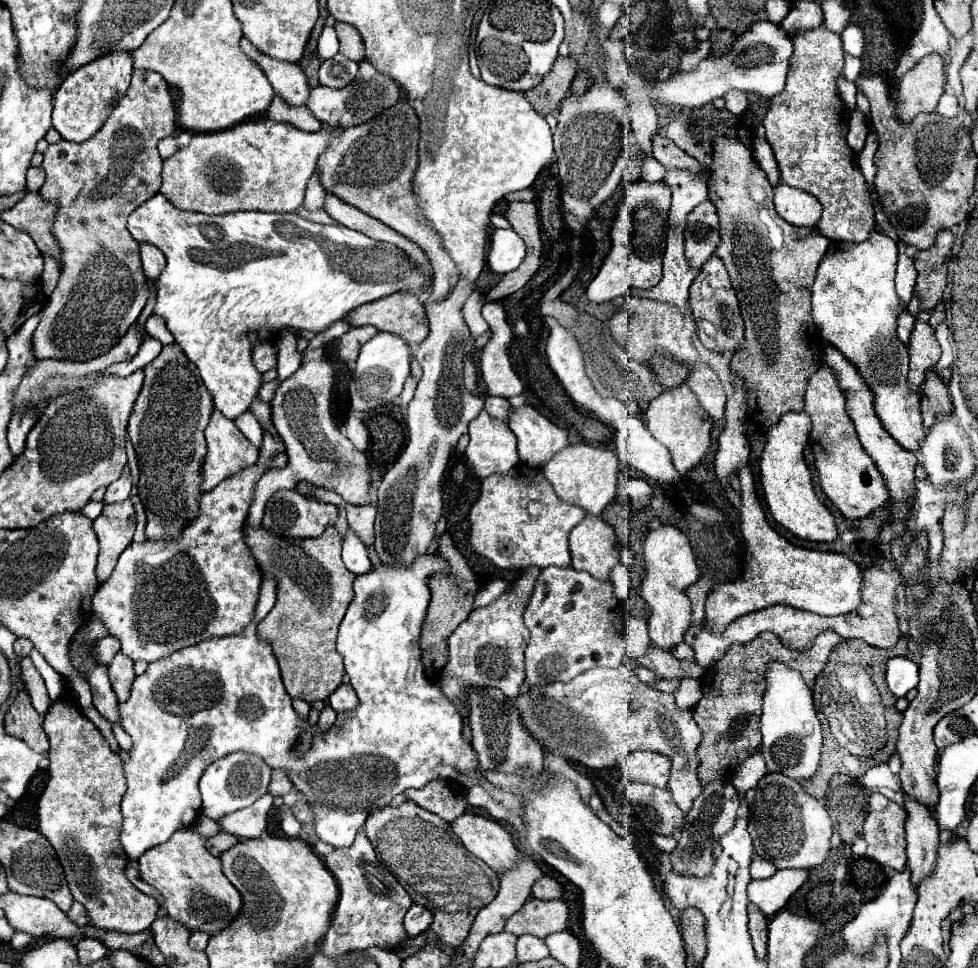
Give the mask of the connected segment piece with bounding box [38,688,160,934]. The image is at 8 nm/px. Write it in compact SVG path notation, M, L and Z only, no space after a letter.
M70 688L58 702L66 706L52 702L50 712L44 716L44 730L50 740L50 782L38 802L38 830L58 852L70 892L86 908L90 926L126 934L148 930L160 904L134 888L124 876L128 858L118 844L122 832L120 800L126 790L122 760L110 750L100 730L80 712Z

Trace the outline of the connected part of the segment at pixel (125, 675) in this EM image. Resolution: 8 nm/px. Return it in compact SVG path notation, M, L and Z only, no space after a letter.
M118 652L108 666L108 674L118 700L126 700L126 696L130 696L130 684L134 682L134 676L136 676L134 662L126 658L122 652Z

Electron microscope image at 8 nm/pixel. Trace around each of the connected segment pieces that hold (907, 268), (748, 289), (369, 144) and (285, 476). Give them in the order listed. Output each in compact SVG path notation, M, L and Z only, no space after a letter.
M904 250L900 252L898 258L898 272L896 272L896 294L900 296L900 300L904 304L910 302L912 292L914 292L914 282L916 282L916 268L914 268L914 260L908 258L904 254Z
M716 138L714 156L708 176L708 194L718 208L722 224L722 242L716 250L718 258L724 262L736 296L740 300L740 310L744 316L744 346L734 352L730 368L742 374L748 390L748 414L762 424L776 424L782 414L800 412L804 408L806 380L820 366L820 332L812 320L812 282L816 268L830 244L816 228L796 228L782 220L772 204L772 186L760 166L754 162L752 152L736 138Z
M408 100L386 108L376 118L342 130L334 144L320 156L318 172L320 182L328 192L334 192L340 200L354 204L362 212L388 224L402 236L414 240L428 256L434 268L434 288L430 290L428 302L444 300L458 282L456 264L446 256L440 236L432 228L426 228L418 216L414 216L414 196L410 196L410 180L418 166L418 116Z
M328 358L312 360L302 364L290 378L286 378L274 398L272 398L272 422L286 444L288 452L288 466L280 468L278 472L264 472L262 478L256 482L254 500L248 512L248 524L260 526L266 502L272 498L274 492L280 488L292 490L300 480L310 484L318 484L322 488L330 488L340 494L348 504L370 504L370 468L366 454L352 448L350 440L346 440L334 424L330 414L330 398L336 380L334 362Z

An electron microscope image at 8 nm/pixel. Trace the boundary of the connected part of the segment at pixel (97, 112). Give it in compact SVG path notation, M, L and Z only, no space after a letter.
M114 52L110 56L100 56L98 60L94 60L94 64L86 64L86 68L80 68L78 72L72 72L54 92L52 126L60 132L60 136L70 142L84 142L92 138L128 90L132 70L132 56L128 52Z

